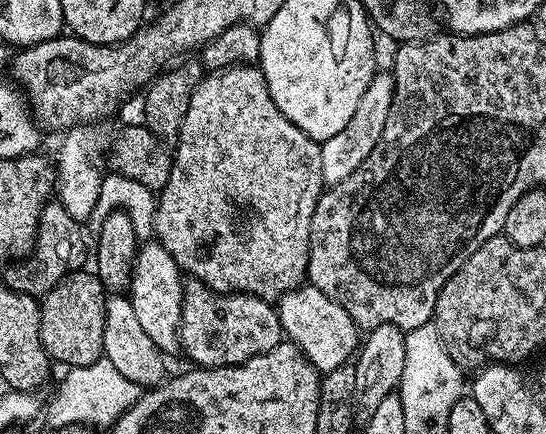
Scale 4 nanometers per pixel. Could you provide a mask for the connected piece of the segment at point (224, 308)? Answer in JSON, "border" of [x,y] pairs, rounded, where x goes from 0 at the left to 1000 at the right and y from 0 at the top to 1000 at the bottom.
{"border":[[[342,641],[333,664],[333,747],[326,760],[326,776],[330,783],[332,806],[341,806],[341,818],[350,827],[350,839],[363,846],[429,846],[434,836],[452,836],[462,823],[491,813],[502,802],[507,790],[518,788],[520,774],[516,770],[516,751],[509,737],[509,719],[489,691],[469,684],[467,680],[440,680],[434,675],[408,675],[405,671],[392,671],[386,661],[375,661],[363,643]]]}

